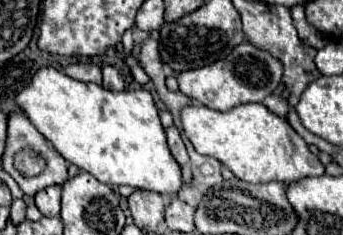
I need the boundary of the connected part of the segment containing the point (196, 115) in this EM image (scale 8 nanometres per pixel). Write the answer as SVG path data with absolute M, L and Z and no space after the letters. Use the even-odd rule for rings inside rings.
M243 103L221 113L209 107L189 105L181 111L185 135L201 155L211 155L229 167L237 179L247 183L293 183L305 177L321 177L323 163L313 155L301 135L287 123L287 119L269 111L263 103Z

